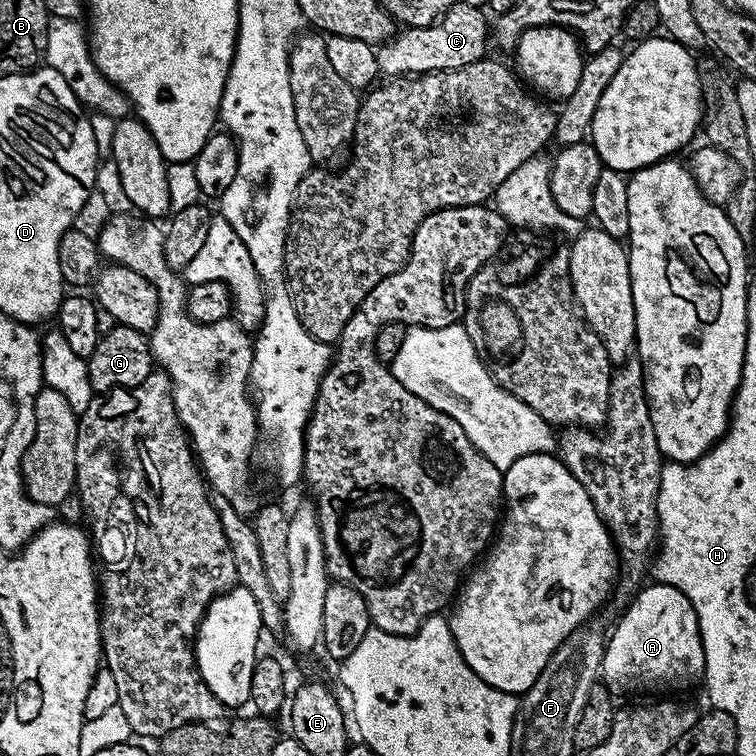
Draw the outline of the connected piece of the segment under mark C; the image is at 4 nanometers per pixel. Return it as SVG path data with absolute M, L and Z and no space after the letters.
M456 2L442 19L430 26L397 31L391 40L379 45L376 61L380 72L388 78L407 78L413 74L465 68L485 59L488 44L490 48L490 20L482 13L467 2Z

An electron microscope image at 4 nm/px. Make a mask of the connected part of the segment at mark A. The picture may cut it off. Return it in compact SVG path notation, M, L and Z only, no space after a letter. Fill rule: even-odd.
M649 583L649 588L644 588L632 600L632 605L624 612L624 617L616 624L616 629L610 632L604 645L604 661L600 667L600 675L603 683L607 685L613 693L619 692L644 692L647 688L684 688L687 684L692 684L701 679L704 675L704 647L702 646L702 634L698 626L698 614L694 614L694 606L690 606L690 598L686 598L686 594L682 594L682 590L678 590L674 586L666 586L665 584Z

